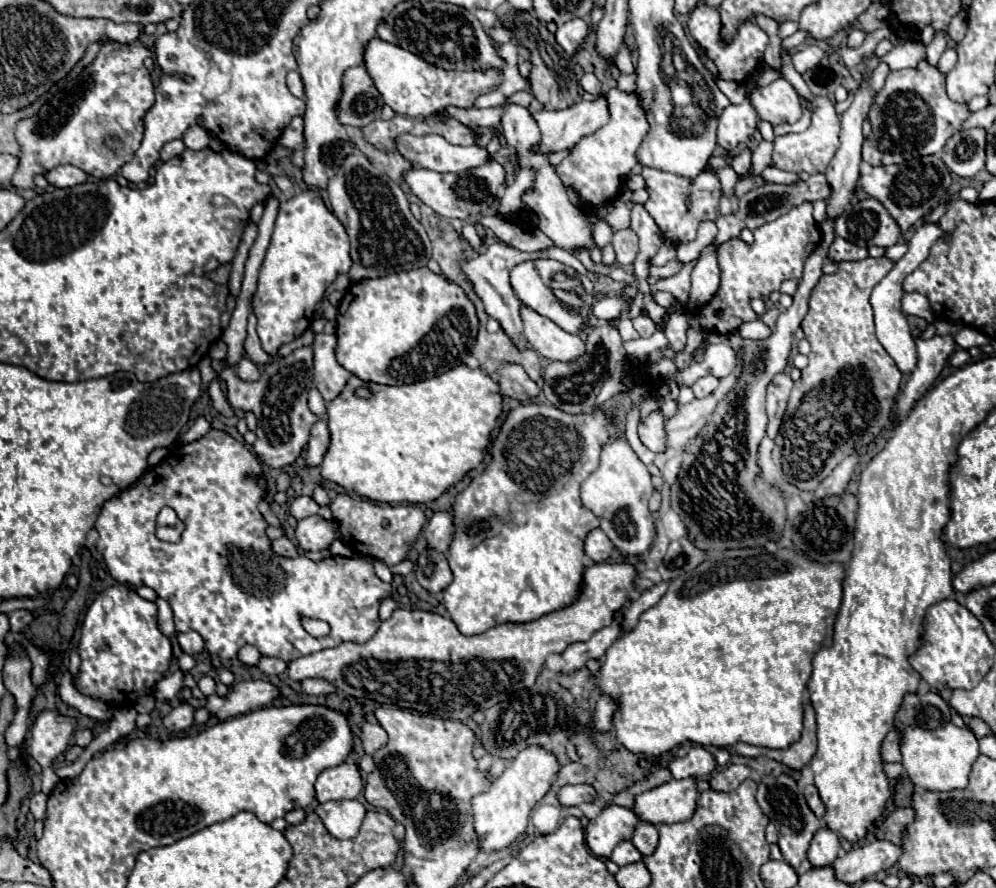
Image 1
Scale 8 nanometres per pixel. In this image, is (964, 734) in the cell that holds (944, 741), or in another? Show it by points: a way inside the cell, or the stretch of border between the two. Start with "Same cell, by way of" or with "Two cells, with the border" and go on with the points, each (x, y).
Same cell, by way of (956, 740)

